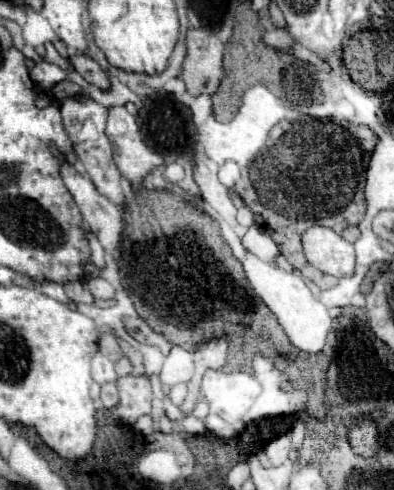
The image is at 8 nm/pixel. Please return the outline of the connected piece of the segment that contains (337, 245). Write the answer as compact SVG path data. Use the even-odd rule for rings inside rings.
M311 226L301 236L307 262L331 276L351 276L355 268L353 244L325 226Z

